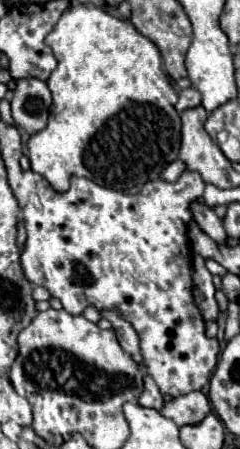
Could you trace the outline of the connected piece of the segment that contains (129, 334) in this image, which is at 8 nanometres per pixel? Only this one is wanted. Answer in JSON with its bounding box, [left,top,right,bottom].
[101,311,145,369]

